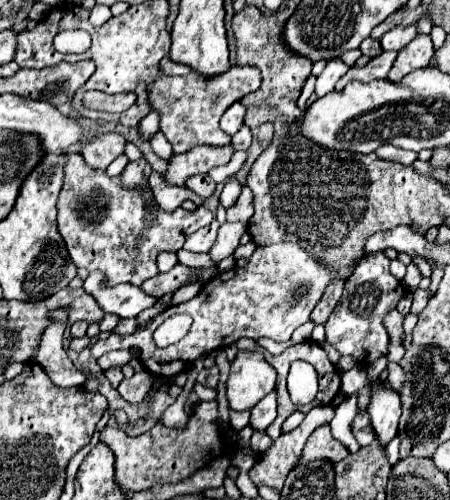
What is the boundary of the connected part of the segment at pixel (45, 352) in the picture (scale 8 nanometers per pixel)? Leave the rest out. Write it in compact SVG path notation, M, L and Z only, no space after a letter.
M51 322L41 338L41 348L39 348L39 356L37 362L43 366L43 370L49 374L49 378L57 384L57 386L83 386L85 384L85 374L81 374L75 364L67 358L67 352L63 348L63 332L65 332L65 324L59 322Z

